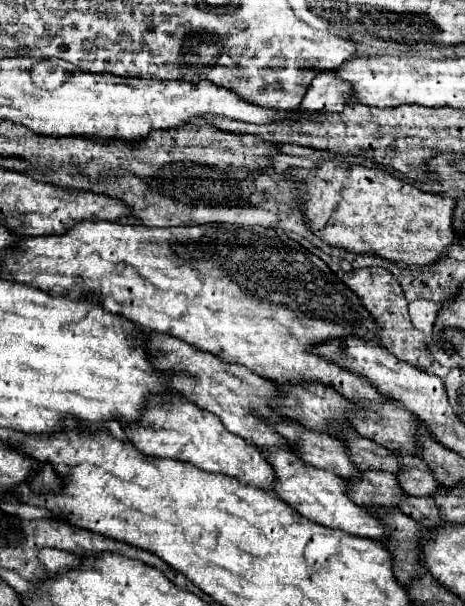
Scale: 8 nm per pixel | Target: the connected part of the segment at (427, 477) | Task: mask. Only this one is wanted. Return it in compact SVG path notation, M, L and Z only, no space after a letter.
M398 453L402 459L402 467L404 471L398 475L398 481L402 485L402 489L406 489L408 495L412 497L434 497L440 489L444 489L430 465L426 461L422 461L422 457L410 457L410 455L402 455Z

